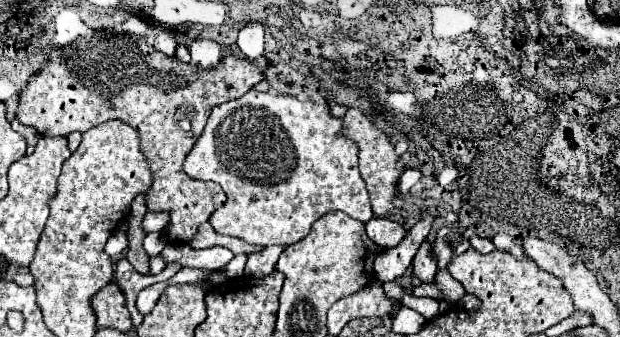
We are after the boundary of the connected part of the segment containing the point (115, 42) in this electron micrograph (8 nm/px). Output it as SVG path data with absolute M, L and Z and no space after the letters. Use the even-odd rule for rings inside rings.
M103 32L89 38L77 38L73 44L65 46L65 54L61 58L45 64L35 78L29 80L25 90L19 94L17 120L21 124L33 126L41 136L67 136L71 132L85 132L91 126L99 126L111 118L117 118L129 126L133 126L139 134L143 156L153 174L151 190L147 192L147 210L149 212L167 212L169 222L163 228L163 236L167 242L189 242L199 224L207 222L209 216L225 204L225 192L215 182L199 182L183 172L185 154L193 148L197 138L201 136L211 110L217 104L235 100L243 96L251 86L263 80L259 68L243 58L235 58L233 54L225 56L217 68L207 72L191 68L189 64L179 62L177 58L167 58L157 52L151 42L147 42L141 34L133 32ZM65 56L75 58L71 64L75 68L65 70ZM57 80L67 80L67 84L57 84Z

